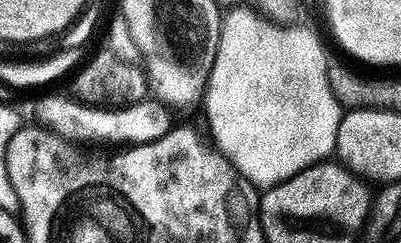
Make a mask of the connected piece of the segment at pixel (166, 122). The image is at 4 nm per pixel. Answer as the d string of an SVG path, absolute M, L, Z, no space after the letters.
M67 97L40 98L37 121L39 126L53 129L67 141L111 141L114 147L143 145L160 139L172 128L171 110L157 99L147 99L125 108L95 108L93 105L86 105L77 99Z

